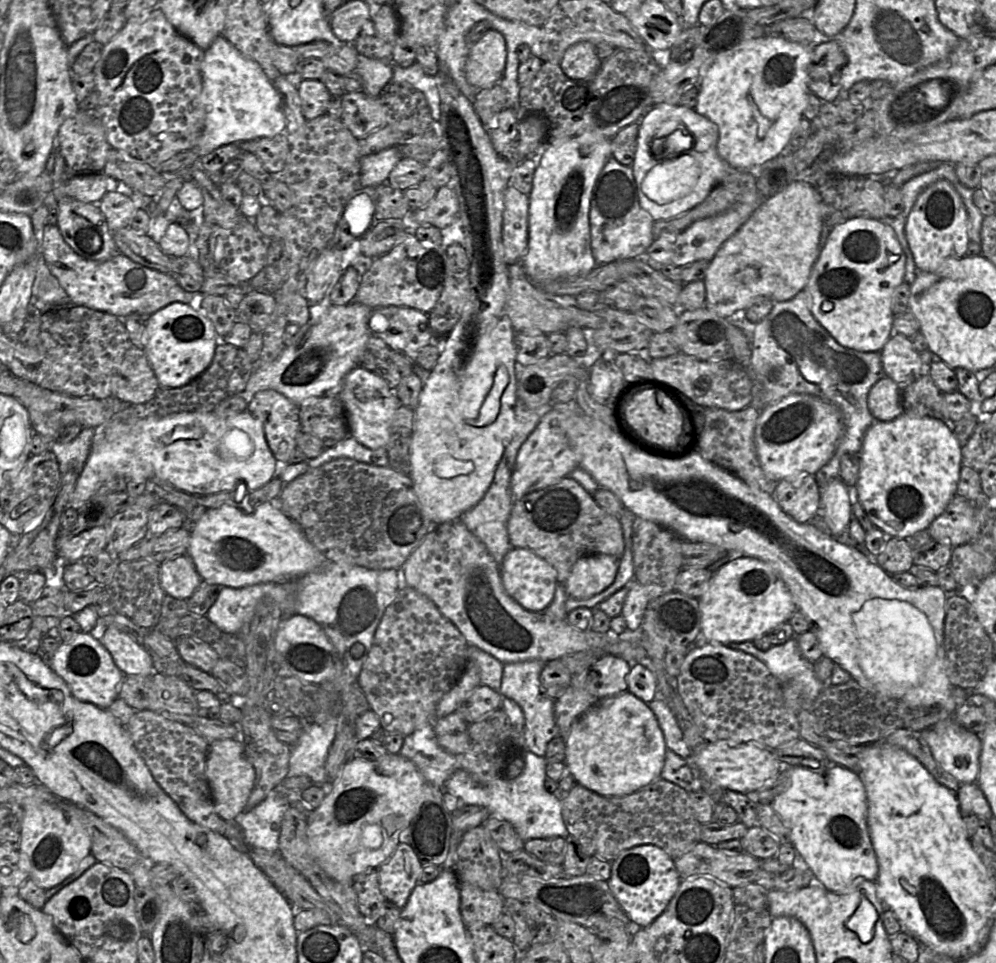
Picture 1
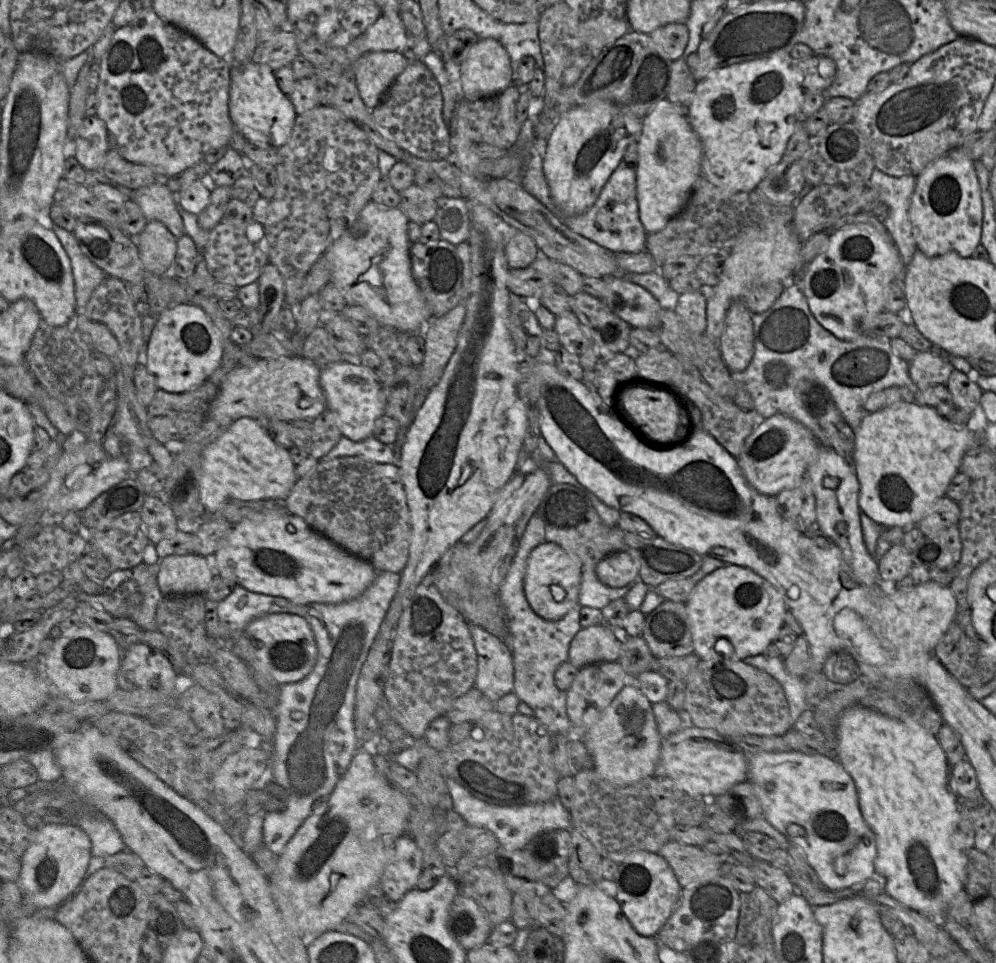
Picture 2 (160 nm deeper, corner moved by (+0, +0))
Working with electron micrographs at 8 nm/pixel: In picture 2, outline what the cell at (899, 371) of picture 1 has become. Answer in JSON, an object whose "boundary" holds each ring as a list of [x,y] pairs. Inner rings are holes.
{"boundary":[[[930,351],[917,352],[908,362],[909,376],[915,389],[946,385],[953,370],[954,367],[945,357],[935,356]]]}

